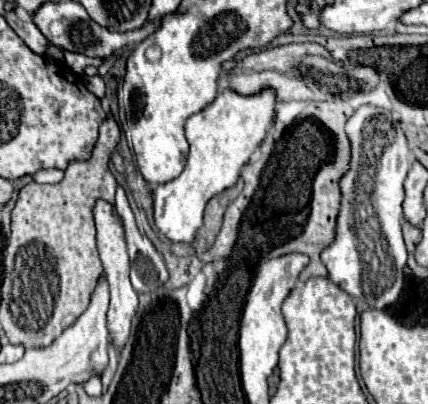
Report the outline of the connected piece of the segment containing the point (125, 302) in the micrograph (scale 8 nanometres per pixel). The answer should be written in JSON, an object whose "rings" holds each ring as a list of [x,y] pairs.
{"rings":[[[98,200],[94,206],[94,220],[96,220],[96,230],[98,230],[98,252],[100,252],[100,260],[108,278],[108,286],[110,286],[110,306],[108,306],[108,330],[110,330],[110,344],[116,350],[122,350],[124,344],[128,342],[130,336],[130,324],[132,318],[138,310],[138,294],[130,284],[128,272],[130,272],[130,260],[128,260],[128,250],[126,250],[126,240],[124,240],[124,228],[120,218],[116,216],[114,208],[104,202]]]}

